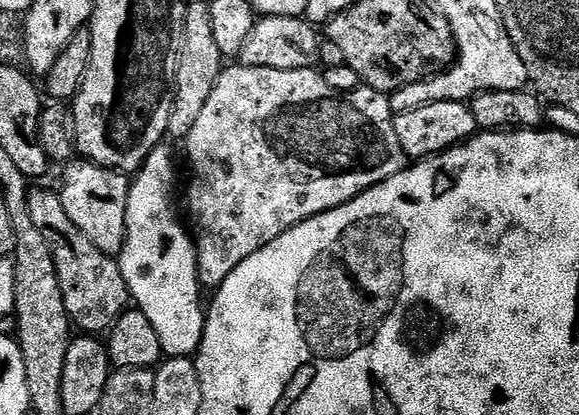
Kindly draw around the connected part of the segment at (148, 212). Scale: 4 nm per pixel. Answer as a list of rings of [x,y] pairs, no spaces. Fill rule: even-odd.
[[[167,147],[154,149],[132,180],[127,201],[127,233],[119,262],[136,310],[151,321],[159,337],[162,356],[187,359],[196,356],[199,349],[207,311],[203,303],[201,307],[203,288],[197,272],[197,249],[186,224],[177,220],[177,207],[173,204],[177,171]]]

